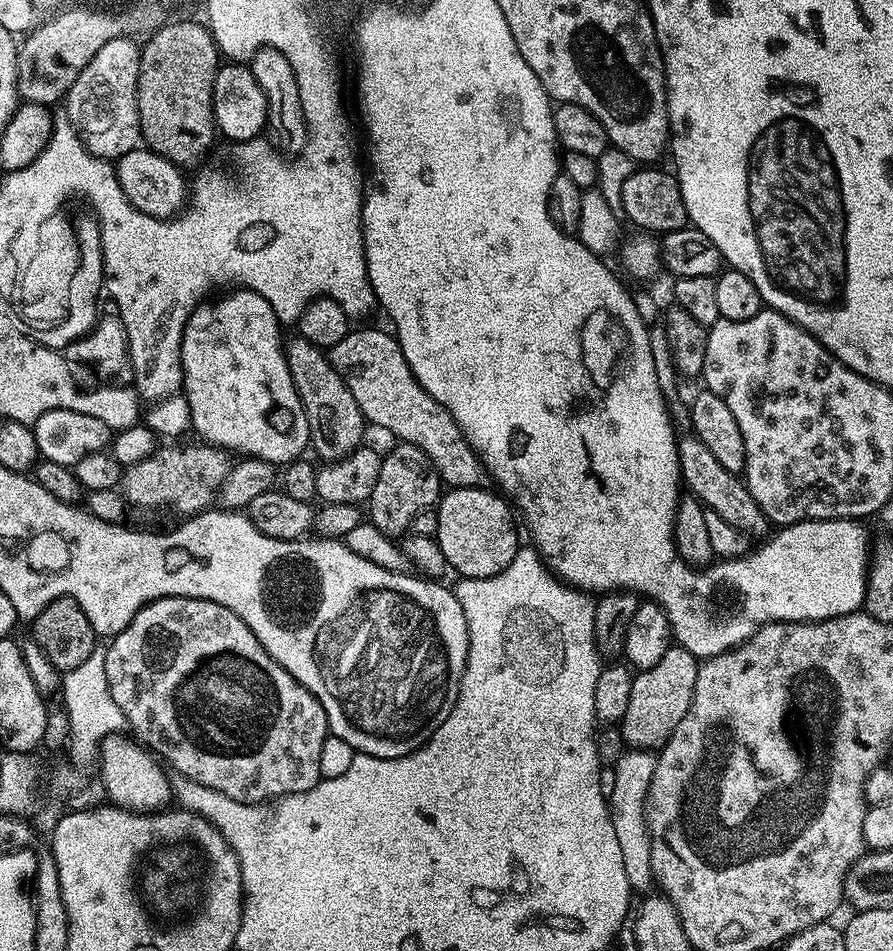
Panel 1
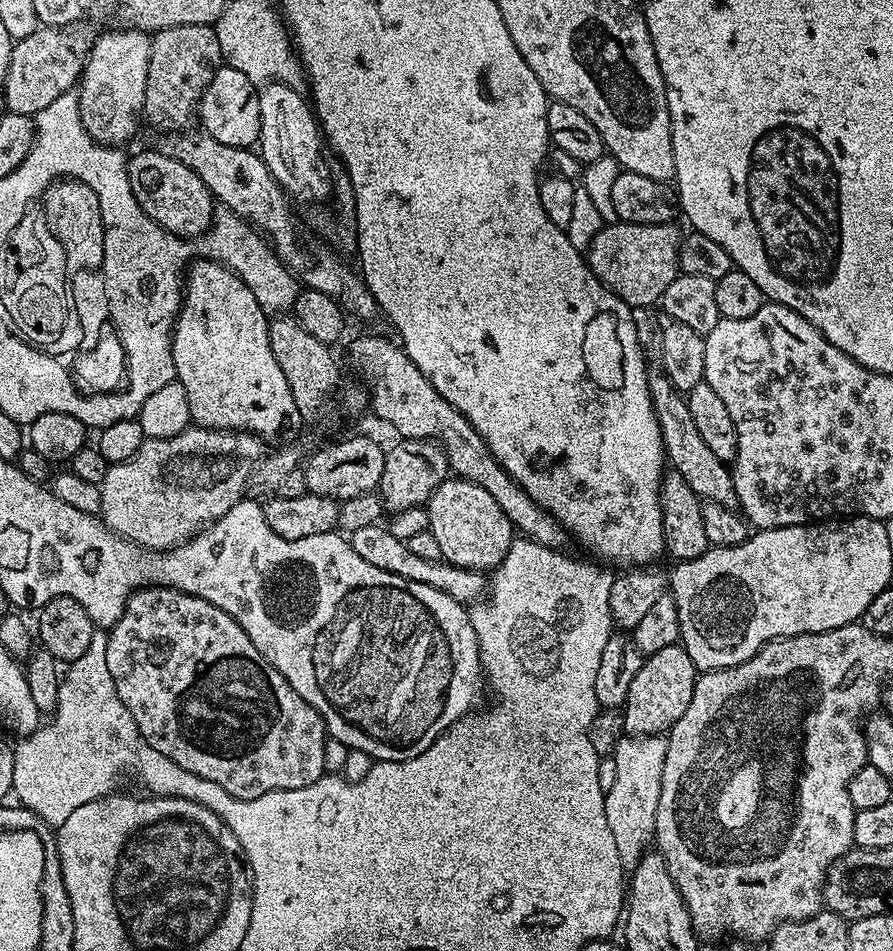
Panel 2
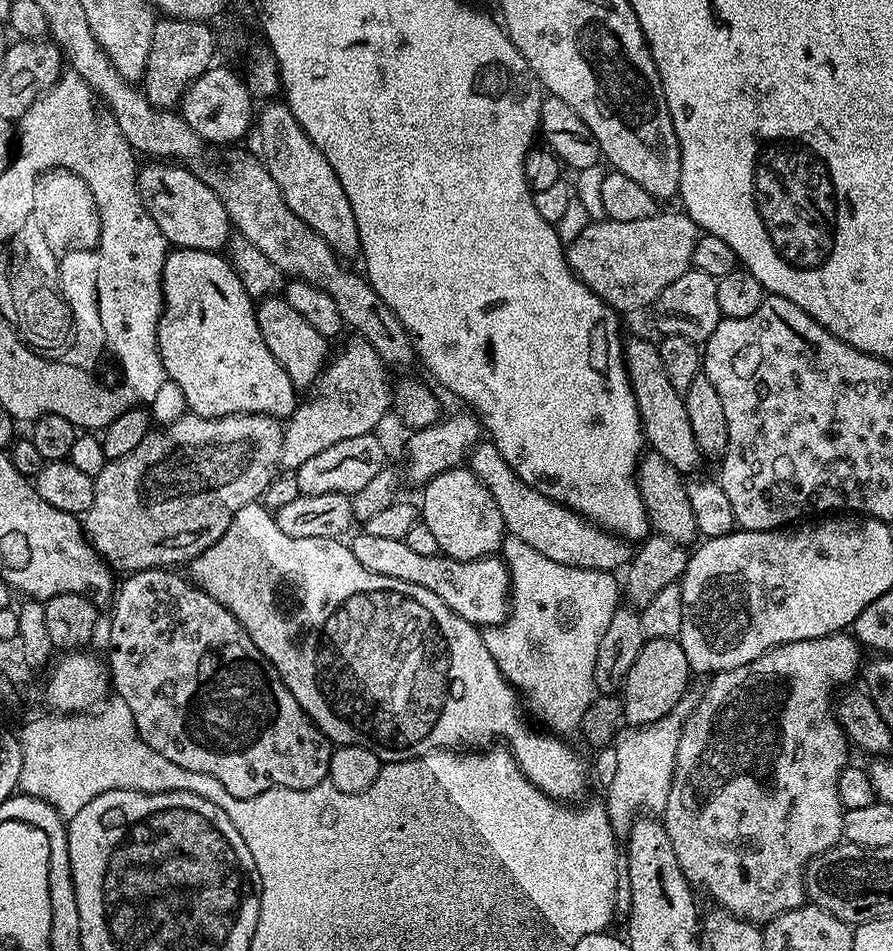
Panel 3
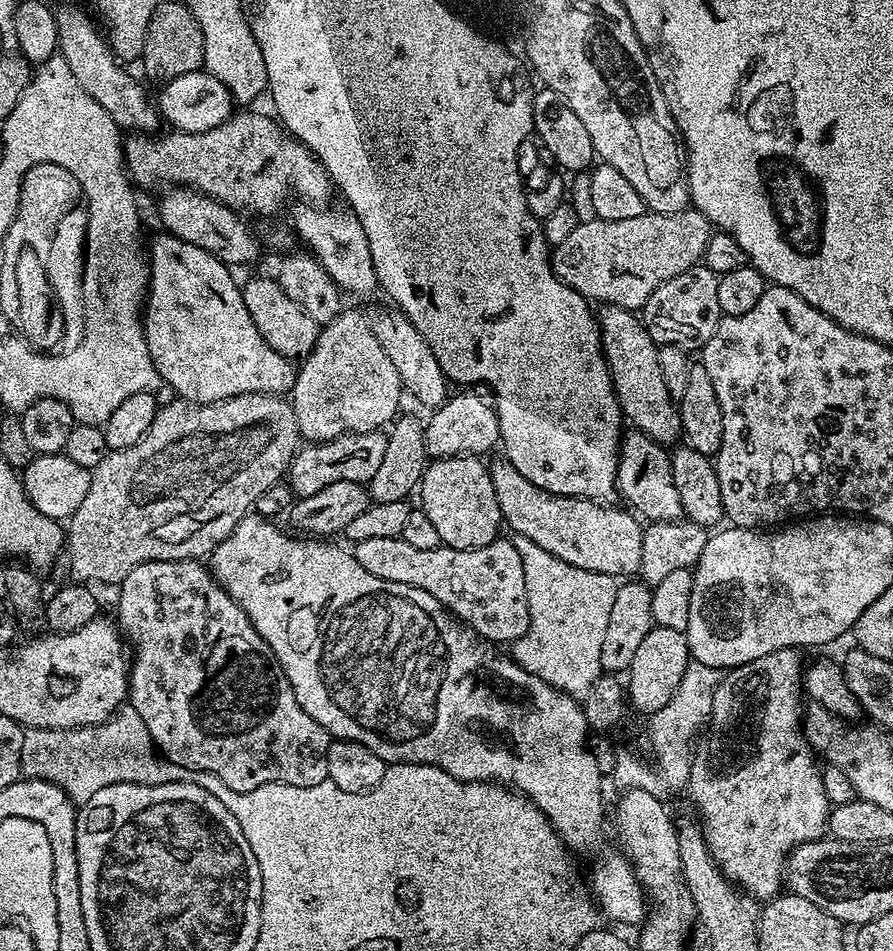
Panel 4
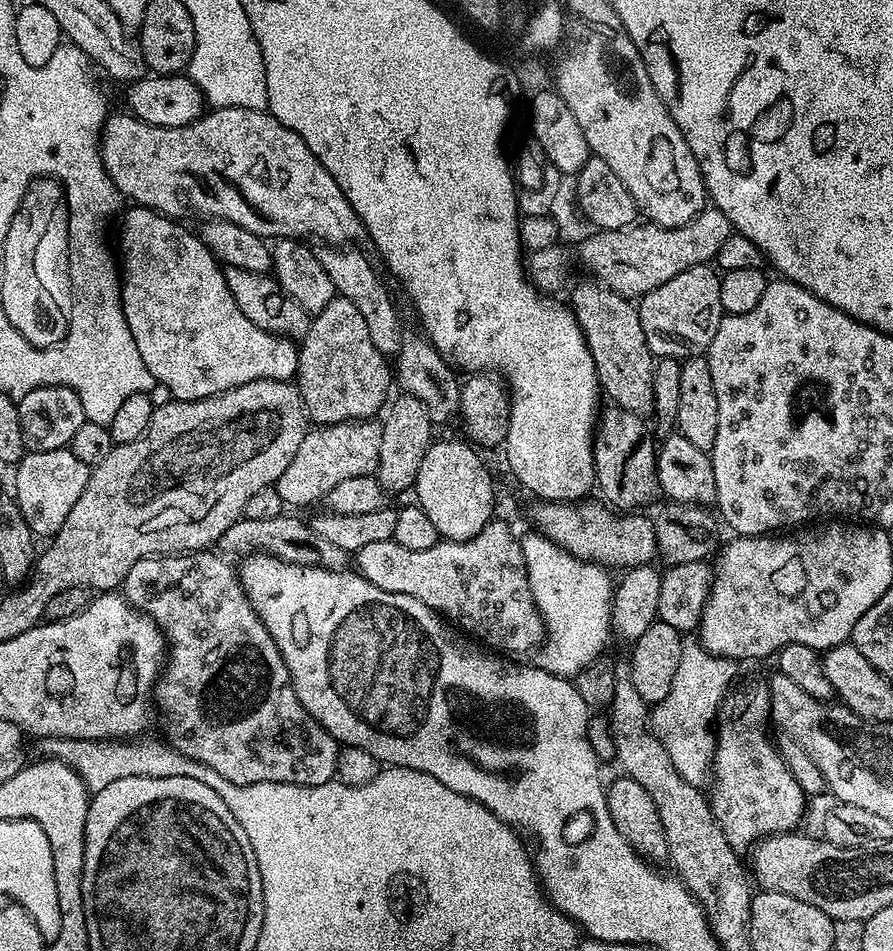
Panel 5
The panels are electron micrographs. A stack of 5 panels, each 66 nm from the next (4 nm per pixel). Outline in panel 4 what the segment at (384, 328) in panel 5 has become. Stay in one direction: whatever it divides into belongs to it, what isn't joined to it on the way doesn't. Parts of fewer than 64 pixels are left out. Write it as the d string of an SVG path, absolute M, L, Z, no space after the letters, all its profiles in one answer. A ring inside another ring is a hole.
M296 202L296 205L292 208L292 224L291 227L294 229L295 235L300 236L304 239L303 244L307 251L311 252L315 256L316 260L322 266L322 270L326 270L326 274L330 274L330 278L333 282L340 287L341 293L347 294L348 292L352 296L368 296L372 291L377 291L378 285L376 282L376 275L374 274L374 266L372 265L372 259L370 258L370 242L366 242L366 230L362 230L362 226L358 222L358 218L353 214L347 207L339 206L340 208L324 208L328 206L321 206L316 202Z

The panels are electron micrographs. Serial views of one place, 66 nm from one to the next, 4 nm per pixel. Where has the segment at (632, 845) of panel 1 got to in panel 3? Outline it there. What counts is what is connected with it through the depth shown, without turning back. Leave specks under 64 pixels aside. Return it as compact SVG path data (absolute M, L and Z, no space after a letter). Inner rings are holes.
M684 695L666 718L658 722L643 724L640 728L624 726L616 733L614 747L618 752L618 767L614 782L606 790L606 807L610 826L617 837L627 837L632 823L641 814L660 814L666 806L668 791L674 778L674 766L678 754L678 738L682 736L682 726L694 707L691 695Z

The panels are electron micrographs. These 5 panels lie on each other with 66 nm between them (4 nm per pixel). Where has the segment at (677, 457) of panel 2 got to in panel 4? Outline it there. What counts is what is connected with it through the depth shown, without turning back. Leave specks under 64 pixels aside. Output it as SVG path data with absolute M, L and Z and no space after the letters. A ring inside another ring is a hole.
M606 304L599 311L600 343L604 346L604 357L623 419L627 423L629 420L632 423L629 425L635 431L646 434L654 442L665 446L675 445L682 436L680 410L662 379L658 345L650 338L643 319L633 309Z

